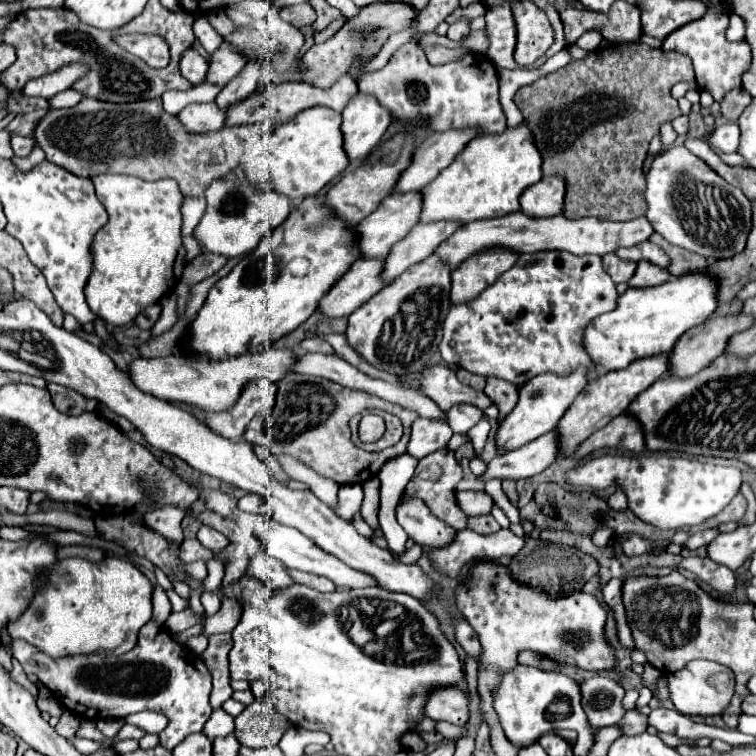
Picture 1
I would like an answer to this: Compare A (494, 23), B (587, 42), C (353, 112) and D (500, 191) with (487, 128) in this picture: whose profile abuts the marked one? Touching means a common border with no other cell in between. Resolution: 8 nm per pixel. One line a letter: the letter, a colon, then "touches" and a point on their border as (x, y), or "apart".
A: touches (491, 61)
B: apart
C: touches (377, 102)
D: touches (493, 133)

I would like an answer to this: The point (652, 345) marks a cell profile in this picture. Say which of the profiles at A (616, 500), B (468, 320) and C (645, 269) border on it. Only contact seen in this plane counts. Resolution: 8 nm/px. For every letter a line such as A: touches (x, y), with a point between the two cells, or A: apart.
A: apart
B: touches (583, 334)
C: touches (650, 286)

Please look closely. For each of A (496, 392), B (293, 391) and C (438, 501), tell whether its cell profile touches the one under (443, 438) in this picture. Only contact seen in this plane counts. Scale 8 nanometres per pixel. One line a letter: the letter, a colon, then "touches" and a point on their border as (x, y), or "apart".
A: apart
B: touches (409, 434)
C: touches (432, 452)

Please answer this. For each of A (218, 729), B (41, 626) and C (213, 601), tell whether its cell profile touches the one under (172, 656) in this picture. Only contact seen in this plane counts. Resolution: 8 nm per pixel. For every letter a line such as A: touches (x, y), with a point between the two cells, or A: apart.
A: touches (207, 720)
B: touches (82, 654)
C: apart

